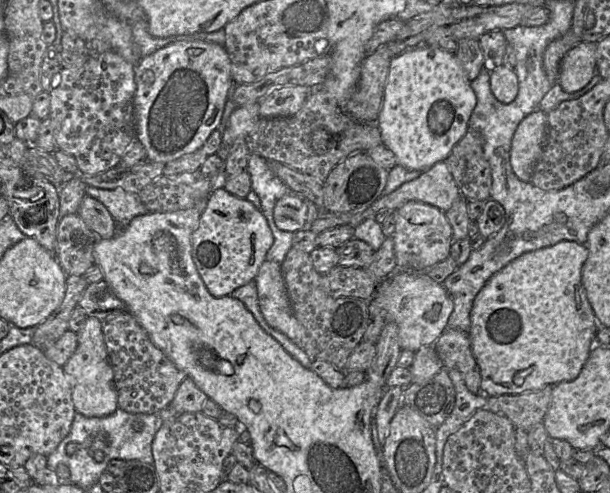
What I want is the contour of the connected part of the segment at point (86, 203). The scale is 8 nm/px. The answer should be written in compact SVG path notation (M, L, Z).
M85 195L77 214L100 239L110 239L117 233L117 224L108 209L95 198Z

